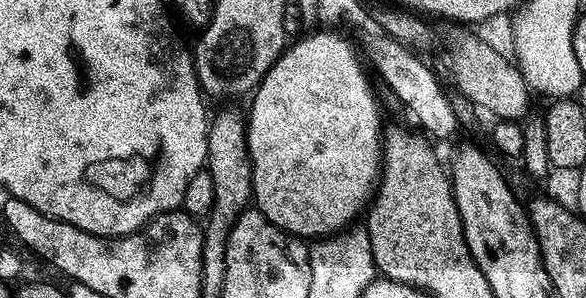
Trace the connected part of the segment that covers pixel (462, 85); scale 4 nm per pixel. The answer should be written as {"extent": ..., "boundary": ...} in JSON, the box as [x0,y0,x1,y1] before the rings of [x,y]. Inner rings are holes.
{"extent":[440,23,532,120],"boundary":[[[447,23],[440,32],[445,44],[455,53],[451,56],[450,70],[454,73],[453,84],[456,90],[483,106],[491,106],[494,109],[495,119],[498,120],[522,120],[527,117],[530,110],[530,97],[532,91],[522,75],[521,70],[510,59],[495,52],[479,40],[475,31],[468,29],[459,23]],[[523,117],[523,118],[522,118]]]}

